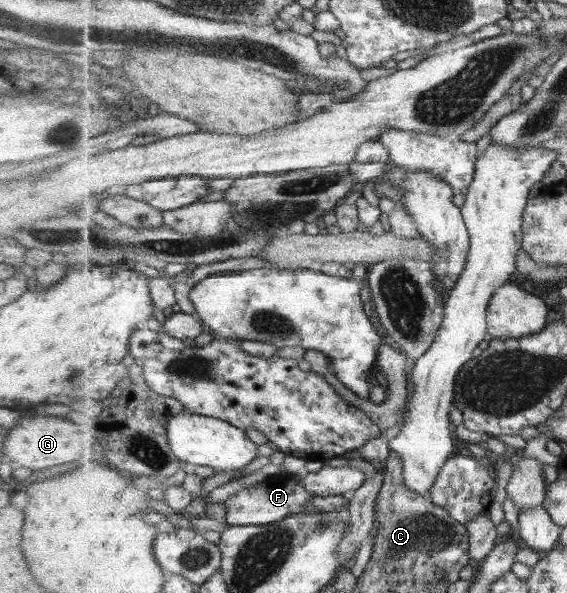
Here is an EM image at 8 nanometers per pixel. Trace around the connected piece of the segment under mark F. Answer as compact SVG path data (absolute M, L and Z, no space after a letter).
M301 474L270 476L254 486L241 489L224 502L226 508L226 522L228 525L267 525L269 523L283 522L283 519L291 518L291 515L299 513L324 513L323 510L315 508L311 502L311 493L301 482Z

